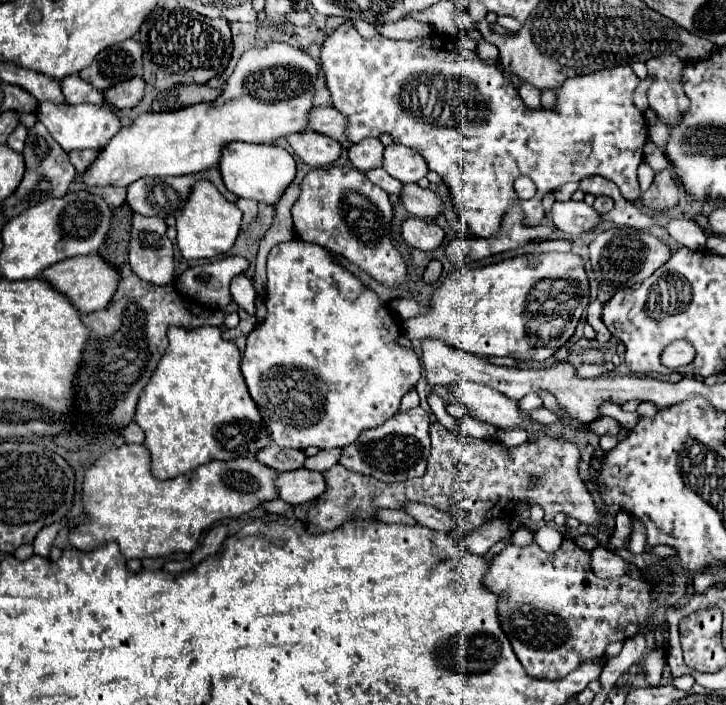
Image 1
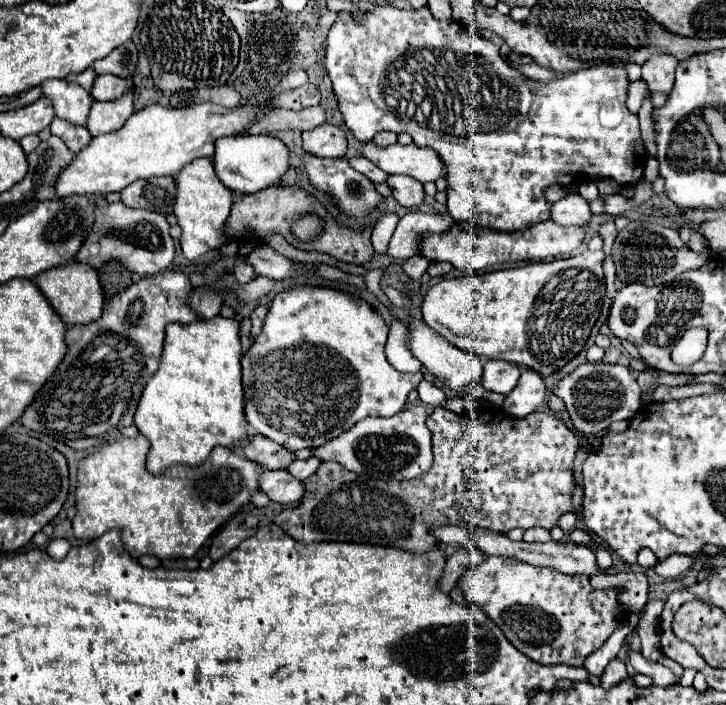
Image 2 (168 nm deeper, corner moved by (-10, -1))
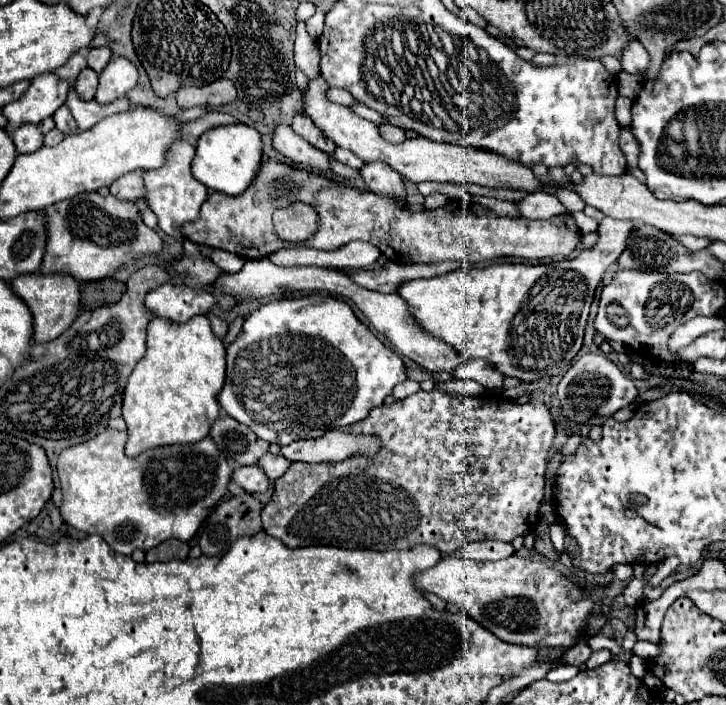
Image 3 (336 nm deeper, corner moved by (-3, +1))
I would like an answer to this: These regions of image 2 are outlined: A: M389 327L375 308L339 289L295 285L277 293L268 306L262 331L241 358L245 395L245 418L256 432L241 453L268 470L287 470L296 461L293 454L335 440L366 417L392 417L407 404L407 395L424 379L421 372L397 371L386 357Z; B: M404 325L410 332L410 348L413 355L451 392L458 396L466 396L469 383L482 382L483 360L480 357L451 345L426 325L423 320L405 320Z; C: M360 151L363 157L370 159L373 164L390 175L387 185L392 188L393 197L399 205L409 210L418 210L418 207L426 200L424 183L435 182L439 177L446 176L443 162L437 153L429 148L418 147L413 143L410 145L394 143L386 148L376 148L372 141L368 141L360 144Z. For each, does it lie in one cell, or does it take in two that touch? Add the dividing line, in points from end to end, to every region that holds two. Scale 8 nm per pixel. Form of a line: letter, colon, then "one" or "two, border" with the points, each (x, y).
A: two, border (256, 434), (262, 434), (293, 452)
B: one
C: two, border (390, 175), (407, 174), (423, 184)

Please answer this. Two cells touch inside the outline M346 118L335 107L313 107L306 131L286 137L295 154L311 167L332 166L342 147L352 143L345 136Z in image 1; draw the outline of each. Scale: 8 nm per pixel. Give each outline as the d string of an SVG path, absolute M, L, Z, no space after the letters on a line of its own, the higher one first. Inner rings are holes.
M313 107L308 115L308 130L333 137L342 147L349 149L352 143L345 136L346 118L335 107Z
M306 129L286 137L295 154L311 167L332 166L341 156L342 145L333 137Z

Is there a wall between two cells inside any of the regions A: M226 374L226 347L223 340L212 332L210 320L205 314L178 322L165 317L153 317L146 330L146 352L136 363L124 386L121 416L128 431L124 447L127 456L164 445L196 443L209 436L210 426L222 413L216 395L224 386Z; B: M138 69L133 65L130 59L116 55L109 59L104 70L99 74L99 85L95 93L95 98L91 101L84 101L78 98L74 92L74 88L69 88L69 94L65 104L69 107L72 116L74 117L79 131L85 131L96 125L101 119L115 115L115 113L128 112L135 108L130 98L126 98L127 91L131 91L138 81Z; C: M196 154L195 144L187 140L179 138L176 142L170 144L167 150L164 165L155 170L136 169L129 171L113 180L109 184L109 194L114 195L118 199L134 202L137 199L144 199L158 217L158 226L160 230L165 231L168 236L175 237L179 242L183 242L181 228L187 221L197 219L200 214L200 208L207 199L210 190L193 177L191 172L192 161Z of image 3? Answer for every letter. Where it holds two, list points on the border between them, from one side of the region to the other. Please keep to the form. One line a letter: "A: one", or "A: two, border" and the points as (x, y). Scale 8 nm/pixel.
A: one
B: two, border (95, 97), (102, 103), (110, 102), (121, 96), (125, 97)
C: two, border (143, 171), (143, 185), (143, 198)

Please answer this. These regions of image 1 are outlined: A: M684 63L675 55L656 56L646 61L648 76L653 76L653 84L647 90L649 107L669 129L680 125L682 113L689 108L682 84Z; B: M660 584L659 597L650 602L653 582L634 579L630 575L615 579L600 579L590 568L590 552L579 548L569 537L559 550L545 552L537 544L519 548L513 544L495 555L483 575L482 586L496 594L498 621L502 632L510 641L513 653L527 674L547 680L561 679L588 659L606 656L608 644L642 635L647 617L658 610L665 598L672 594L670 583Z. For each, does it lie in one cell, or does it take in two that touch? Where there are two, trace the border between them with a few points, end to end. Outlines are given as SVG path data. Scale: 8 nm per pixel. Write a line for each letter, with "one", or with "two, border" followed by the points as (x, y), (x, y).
A: one
B: one

